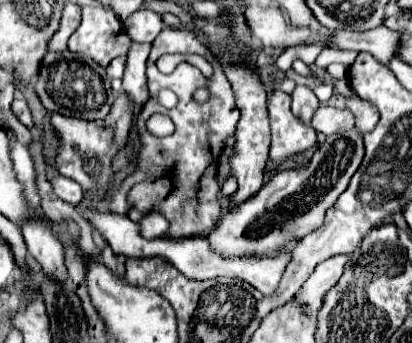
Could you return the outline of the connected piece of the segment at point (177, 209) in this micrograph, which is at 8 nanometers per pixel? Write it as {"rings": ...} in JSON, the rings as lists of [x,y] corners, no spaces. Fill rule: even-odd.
{"rings":[[[165,27],[153,41],[153,49],[147,59],[147,83],[149,83],[151,97],[143,105],[143,109],[137,117],[137,127],[139,127],[139,135],[141,135],[141,143],[143,143],[139,155],[137,155],[137,167],[147,169],[147,179],[129,191],[129,203],[131,203],[131,207],[141,209],[143,213],[151,213],[151,211],[165,213],[171,223],[171,229],[167,233],[169,237],[207,235],[213,229],[213,225],[221,219],[221,207],[217,201],[219,183],[215,179],[217,159],[223,151],[223,141],[235,133],[235,125],[239,121],[239,109],[235,105],[235,95],[233,95],[231,83],[229,83],[221,63],[195,37],[193,31],[169,29],[169,27]],[[163,53],[203,55],[213,65],[213,79],[211,81],[205,79],[203,73],[189,63],[179,63],[173,73],[163,75],[155,65]],[[163,87],[175,91],[175,95],[179,97],[179,103],[175,109],[165,109],[163,105],[159,105],[157,93]],[[197,87],[207,87],[211,91],[209,101],[203,105],[193,101],[193,93],[197,91]],[[155,113],[163,113],[163,115],[171,117],[171,121],[175,123],[173,135],[155,137],[147,131],[147,119]]]}

